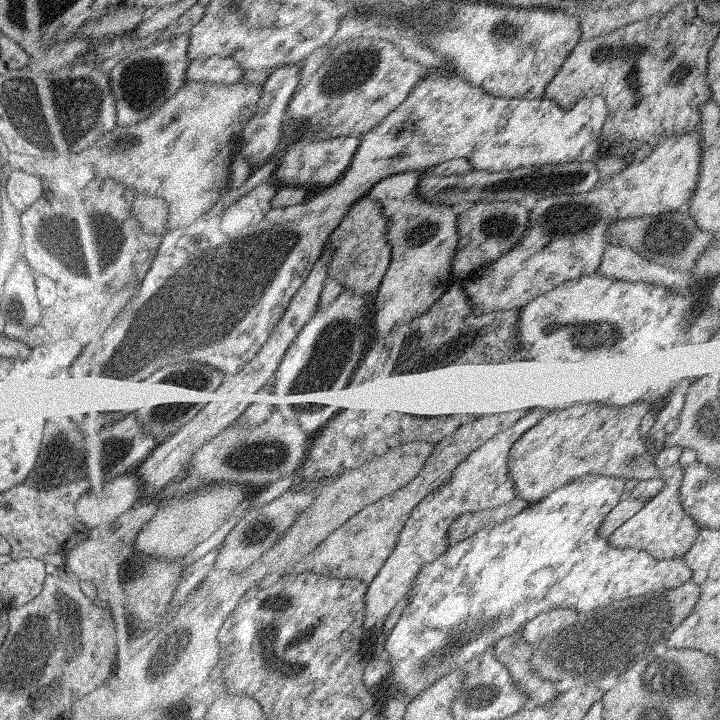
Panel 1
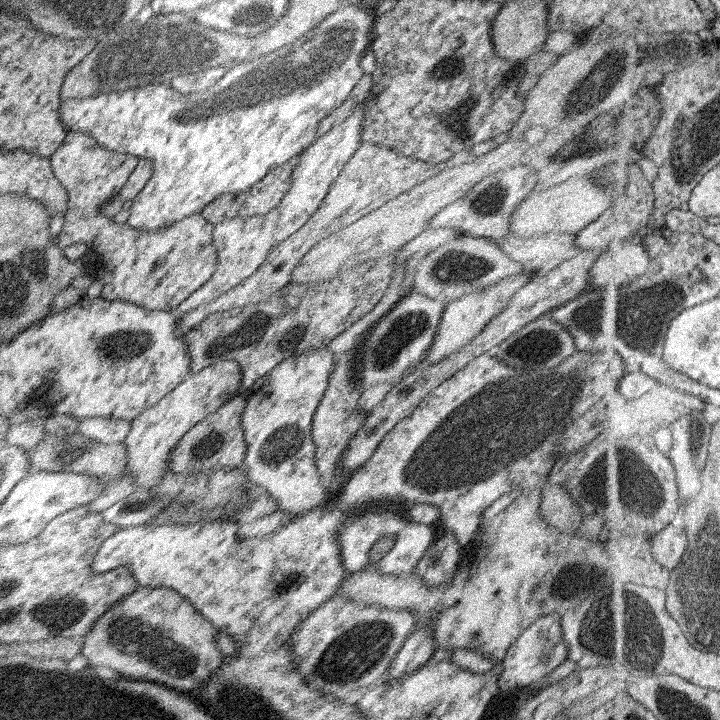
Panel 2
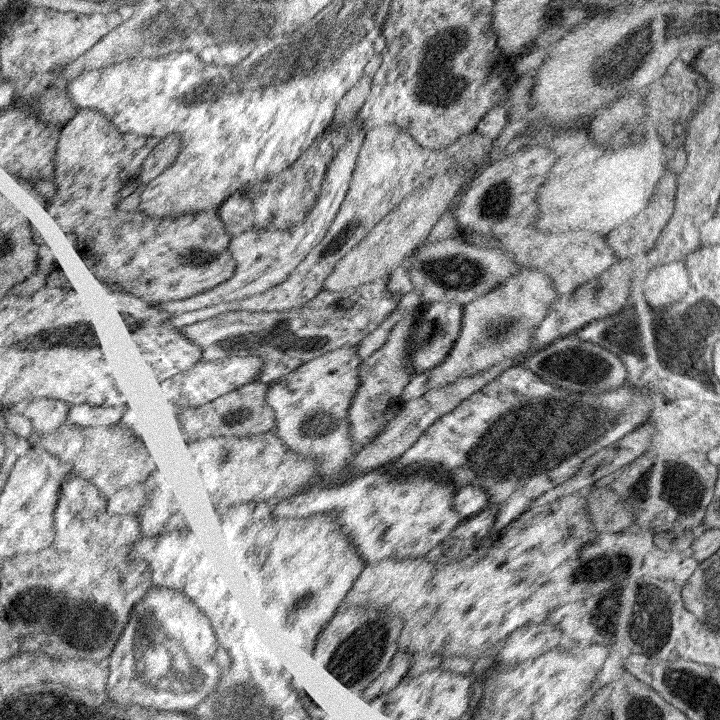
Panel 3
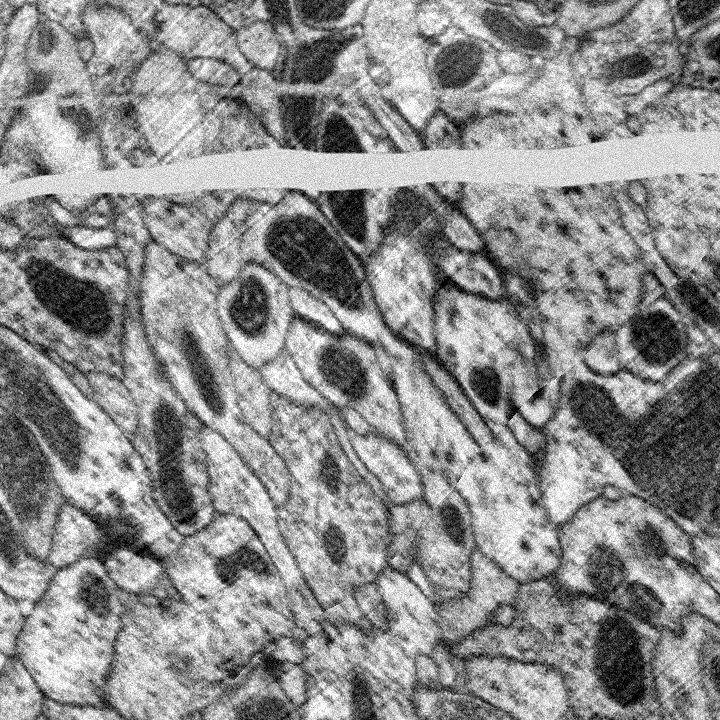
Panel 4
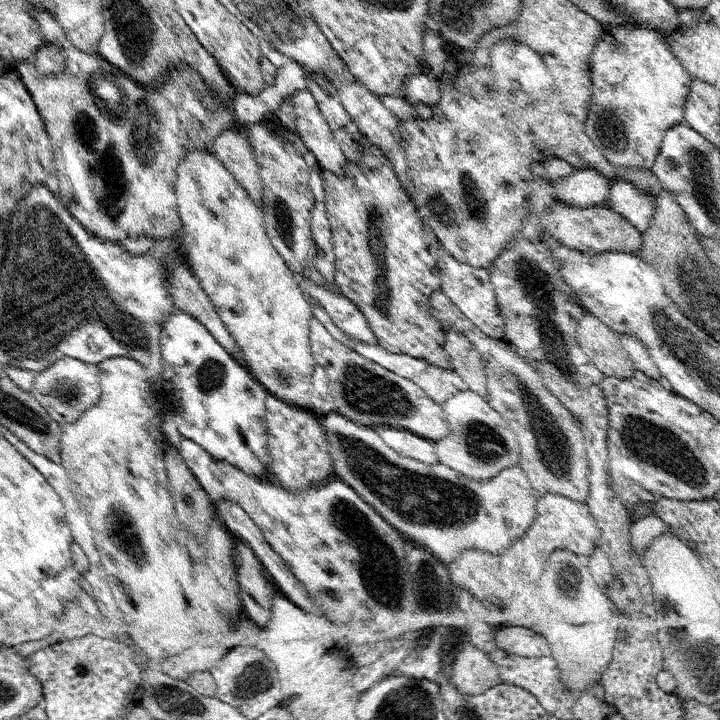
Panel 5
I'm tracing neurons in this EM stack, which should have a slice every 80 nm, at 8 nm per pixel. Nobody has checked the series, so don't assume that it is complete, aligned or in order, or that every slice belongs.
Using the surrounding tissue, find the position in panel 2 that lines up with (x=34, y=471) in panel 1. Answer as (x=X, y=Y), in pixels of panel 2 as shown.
(x=668, y=311)

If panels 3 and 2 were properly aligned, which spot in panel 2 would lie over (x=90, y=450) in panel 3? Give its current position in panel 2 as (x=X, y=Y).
(x=103, y=463)

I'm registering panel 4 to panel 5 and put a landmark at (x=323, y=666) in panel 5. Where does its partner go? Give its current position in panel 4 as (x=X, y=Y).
(x=390, y=62)

